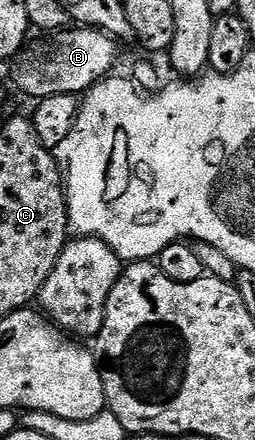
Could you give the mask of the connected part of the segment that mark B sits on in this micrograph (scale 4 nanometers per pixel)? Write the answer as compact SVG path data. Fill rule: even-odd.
M73 27L56 34L52 41L49 53L30 48L22 52L16 62L17 85L32 99L64 93L84 95L116 70L113 68L117 65L118 42L98 29Z

